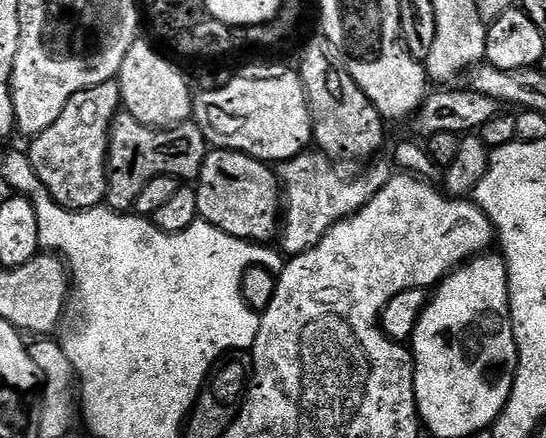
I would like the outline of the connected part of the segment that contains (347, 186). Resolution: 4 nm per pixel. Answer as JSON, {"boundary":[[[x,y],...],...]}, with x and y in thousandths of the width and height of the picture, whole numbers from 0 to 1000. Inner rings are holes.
{"boundary":[[[564,342],[535,365],[516,368],[507,384],[522,468],[515,495],[516,573],[527,587],[548,584],[581,562],[604,521],[654,489],[716,411],[720,384],[711,374],[694,361],[665,379],[674,384],[661,386],[652,402],[634,402],[615,368],[582,342]]]}

